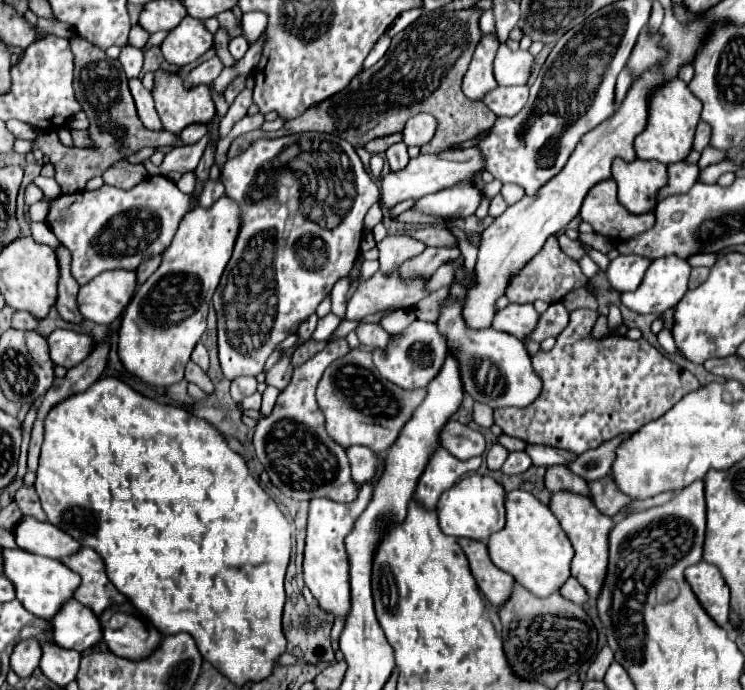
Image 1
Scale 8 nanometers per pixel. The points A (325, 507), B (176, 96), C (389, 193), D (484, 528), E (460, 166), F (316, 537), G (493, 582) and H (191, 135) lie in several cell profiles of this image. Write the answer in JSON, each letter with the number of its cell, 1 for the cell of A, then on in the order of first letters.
{"A":1,"B":2,"C":3,"D":4,"E":3,"F":1,"G":5,"H":6}

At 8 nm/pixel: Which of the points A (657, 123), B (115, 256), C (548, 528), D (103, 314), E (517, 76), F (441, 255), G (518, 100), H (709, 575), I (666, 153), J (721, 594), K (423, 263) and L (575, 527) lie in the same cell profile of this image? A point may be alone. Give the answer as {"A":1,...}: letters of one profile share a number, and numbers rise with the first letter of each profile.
{"A":1,"B":2,"C":3,"D":4,"E":5,"F":6,"G":7,"H":8,"I":1,"J":8,"K":6,"L":9}

